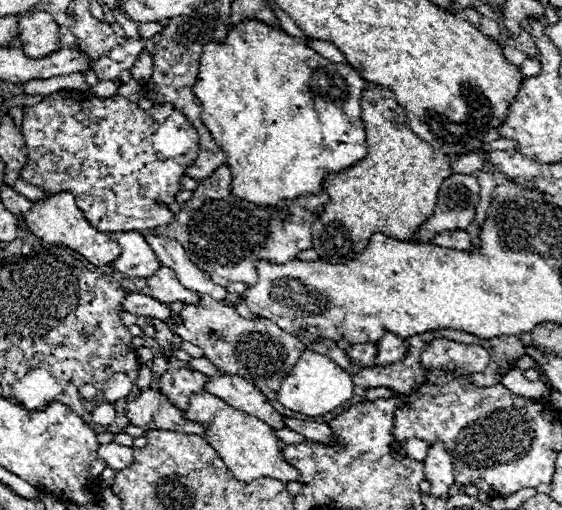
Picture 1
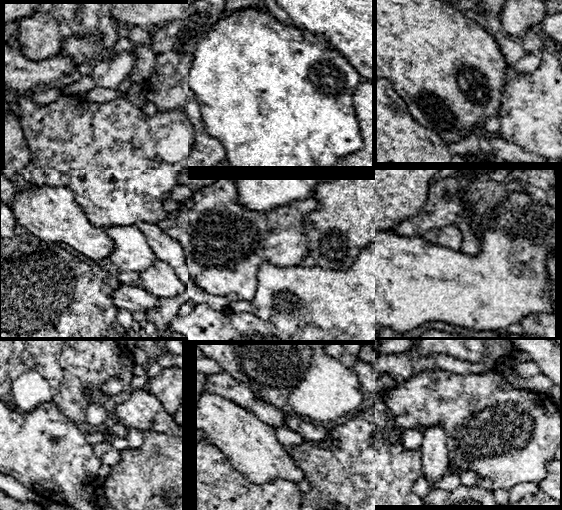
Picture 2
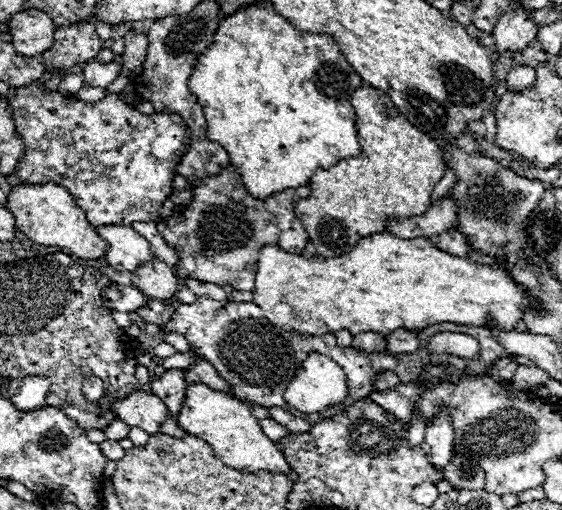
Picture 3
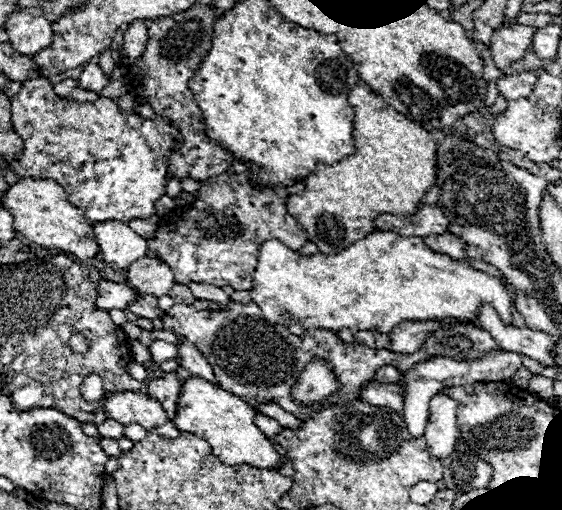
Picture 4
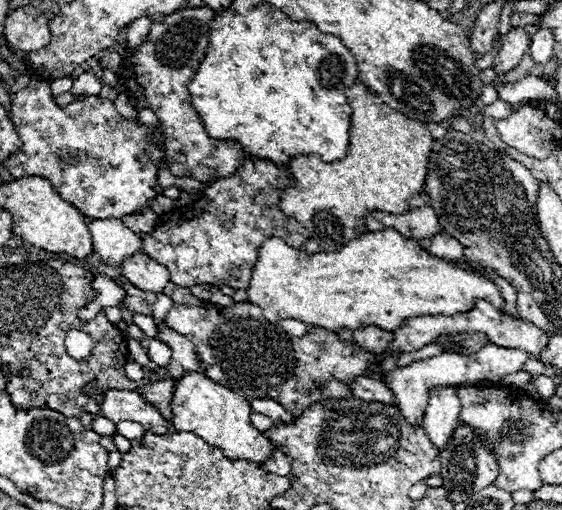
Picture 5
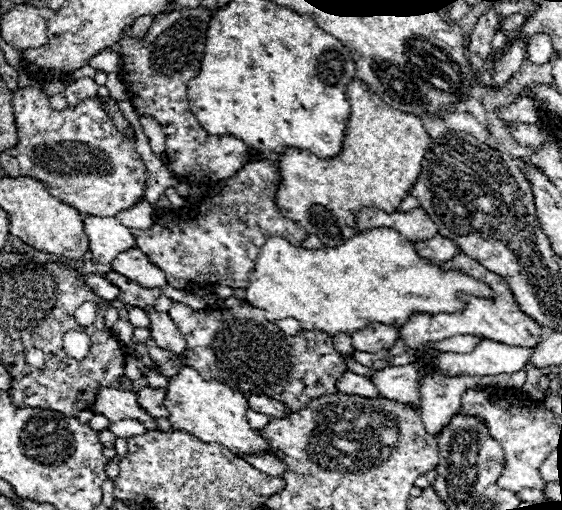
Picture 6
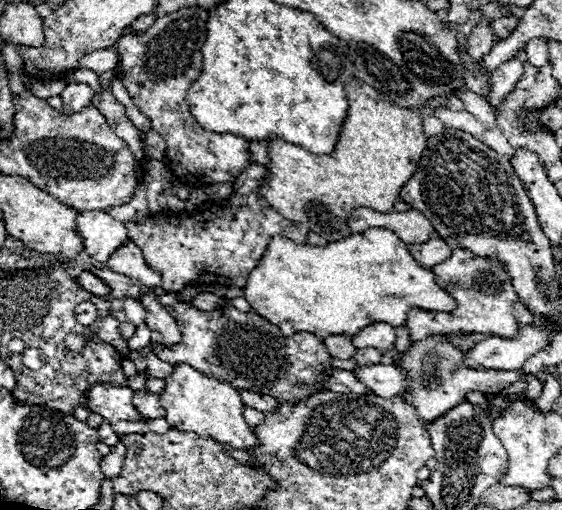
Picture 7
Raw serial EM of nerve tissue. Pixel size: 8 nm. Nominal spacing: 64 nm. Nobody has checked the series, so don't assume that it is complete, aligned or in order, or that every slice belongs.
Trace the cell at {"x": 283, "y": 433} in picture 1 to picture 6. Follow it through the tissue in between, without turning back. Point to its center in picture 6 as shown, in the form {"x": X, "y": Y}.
{"x": 258, "y": 420}

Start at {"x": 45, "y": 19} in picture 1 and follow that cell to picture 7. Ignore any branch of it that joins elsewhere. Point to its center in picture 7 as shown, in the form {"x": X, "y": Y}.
{"x": 21, "y": 24}

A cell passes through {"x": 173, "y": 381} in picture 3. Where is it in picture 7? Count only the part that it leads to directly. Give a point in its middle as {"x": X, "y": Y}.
{"x": 149, "y": 405}

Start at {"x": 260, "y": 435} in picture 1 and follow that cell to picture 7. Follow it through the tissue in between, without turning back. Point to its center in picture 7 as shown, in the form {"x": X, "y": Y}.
{"x": 213, "y": 409}

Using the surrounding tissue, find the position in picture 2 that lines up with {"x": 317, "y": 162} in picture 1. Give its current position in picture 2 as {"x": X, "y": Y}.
{"x": 314, "y": 157}

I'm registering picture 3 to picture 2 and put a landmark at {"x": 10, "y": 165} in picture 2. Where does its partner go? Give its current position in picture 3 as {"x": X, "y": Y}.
{"x": 6, "y": 161}

